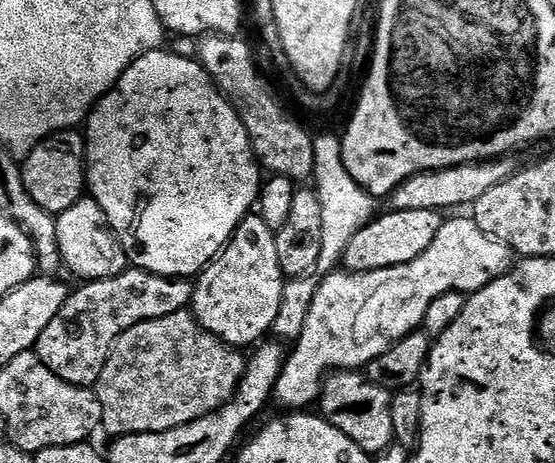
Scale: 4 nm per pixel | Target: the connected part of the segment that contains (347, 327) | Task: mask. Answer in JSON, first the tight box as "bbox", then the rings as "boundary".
{"bbox":[275,218,513,410],"boundary":[[[448,218],[445,219],[442,230],[438,230],[438,238],[434,238],[434,242],[430,242],[428,249],[418,258],[414,258],[414,262],[373,272],[337,270],[327,273],[314,294],[305,328],[294,341],[296,349],[287,353],[284,369],[276,380],[275,403],[280,403],[284,410],[311,409],[319,401],[324,381],[329,374],[337,370],[360,370],[377,360],[386,350],[390,350],[390,346],[394,346],[423,325],[426,310],[430,310],[430,302],[434,302],[434,298],[447,292],[477,292],[499,276],[505,276],[513,267],[512,249],[498,242],[498,238],[490,238],[490,234],[483,232],[475,220]]]}

